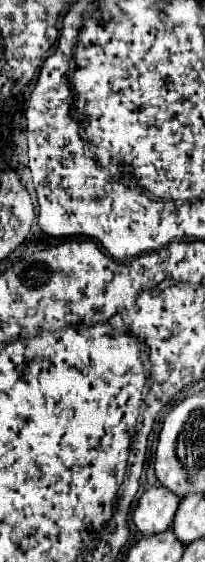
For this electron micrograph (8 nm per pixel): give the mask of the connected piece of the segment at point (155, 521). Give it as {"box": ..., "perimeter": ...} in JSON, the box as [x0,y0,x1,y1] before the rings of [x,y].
{"box":[133,484,181,534],"perimeter":[[[155,484],[143,492],[133,512],[133,522],[143,534],[165,532],[173,524],[181,498],[169,488]]]}

